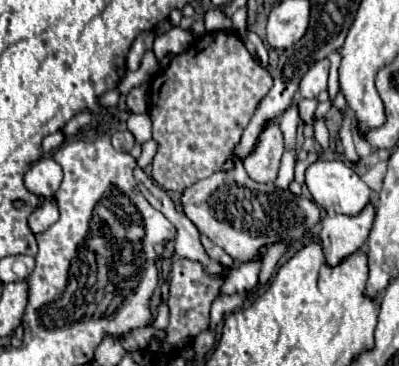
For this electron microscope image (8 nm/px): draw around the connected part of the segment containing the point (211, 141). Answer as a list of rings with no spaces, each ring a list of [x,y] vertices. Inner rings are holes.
[[[220,30],[204,34],[186,52],[176,54],[160,78],[162,84],[152,94],[154,100],[148,112],[152,120],[152,140],[158,144],[158,152],[152,160],[152,178],[166,192],[182,192],[186,186],[212,176],[224,166],[262,96],[272,88],[272,76],[252,58],[234,30]]]

